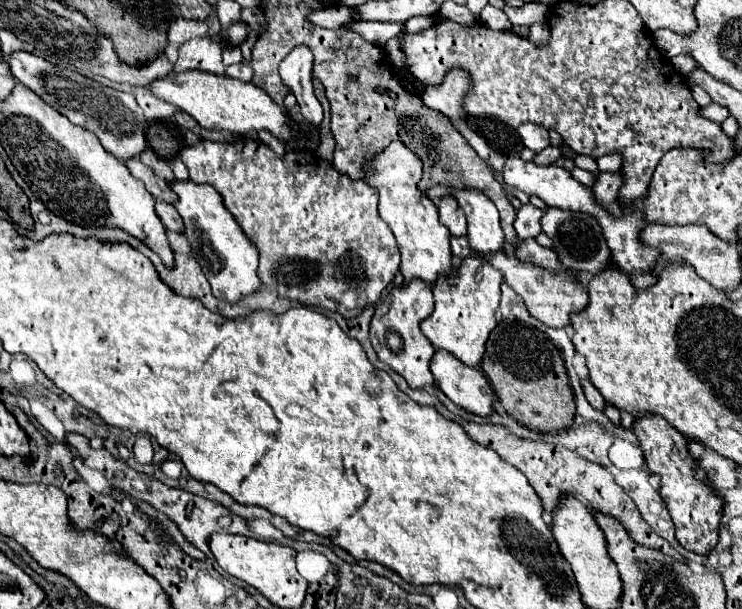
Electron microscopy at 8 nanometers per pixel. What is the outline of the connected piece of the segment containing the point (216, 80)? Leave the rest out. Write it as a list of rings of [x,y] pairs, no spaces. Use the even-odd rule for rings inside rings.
[[[183,71],[177,75],[165,75],[161,79],[155,79],[147,87],[155,97],[189,113],[205,129],[233,131],[241,135],[249,131],[269,129],[273,135],[277,135],[287,145],[287,149],[297,149],[297,147],[307,145],[305,137],[295,137],[291,129],[293,119],[285,115],[285,111],[277,107],[269,99],[269,95],[263,89],[255,87],[253,83],[243,83],[239,79],[231,79],[227,75],[215,75],[209,71]]]

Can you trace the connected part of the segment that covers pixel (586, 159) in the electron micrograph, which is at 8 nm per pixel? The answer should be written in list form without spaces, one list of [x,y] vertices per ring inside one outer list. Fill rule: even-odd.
[[[577,155],[574,159],[575,166],[578,166],[581,169],[587,170],[594,174],[595,179],[598,178],[599,170],[596,164],[595,159],[587,155]]]

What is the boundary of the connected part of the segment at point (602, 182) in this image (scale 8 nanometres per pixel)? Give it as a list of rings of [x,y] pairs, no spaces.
[[[621,171],[617,173],[601,173],[599,179],[595,181],[595,185],[591,187],[593,199],[597,199],[597,203],[603,205],[605,211],[609,211],[615,217],[621,217],[623,209],[617,203],[617,191],[621,187]]]

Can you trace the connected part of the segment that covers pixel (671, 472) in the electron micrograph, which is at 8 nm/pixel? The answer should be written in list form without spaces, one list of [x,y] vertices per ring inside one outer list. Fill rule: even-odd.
[[[645,413],[635,417],[633,433],[639,439],[649,471],[659,473],[663,477],[661,497],[665,499],[673,523],[677,527],[677,541],[685,549],[691,549],[695,553],[709,553],[717,543],[723,501],[715,497],[709,489],[705,489],[705,483],[695,477],[695,461],[693,457],[689,457],[685,437],[675,427],[671,427],[661,415],[645,415]]]

